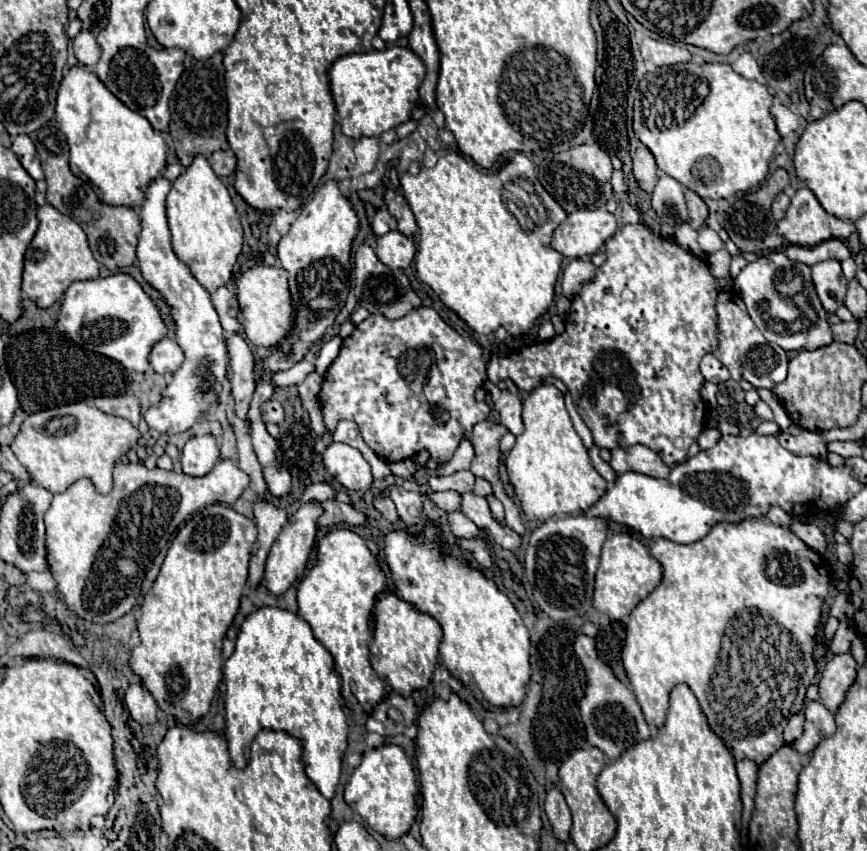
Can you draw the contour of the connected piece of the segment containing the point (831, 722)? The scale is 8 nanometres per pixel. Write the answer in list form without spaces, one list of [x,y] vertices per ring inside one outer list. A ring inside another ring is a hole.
[[[809,701],[803,713],[805,713],[805,731],[801,739],[793,743],[793,749],[809,755],[819,745],[819,741],[831,737],[837,727],[833,713],[827,707],[823,707],[819,701]]]

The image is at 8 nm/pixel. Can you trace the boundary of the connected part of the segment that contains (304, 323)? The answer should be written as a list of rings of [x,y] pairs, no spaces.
[[[327,181],[315,193],[315,197],[299,209],[289,233],[279,241],[277,257],[281,261],[281,267],[289,273],[289,289],[295,303],[295,327],[277,347],[271,349],[271,355],[265,359],[259,387],[255,389],[251,401],[255,407],[261,407],[267,399],[273,397],[273,373],[291,369],[297,361],[301,361],[307,349],[321,339],[323,331],[329,325],[333,325],[335,317],[345,305],[351,275],[351,245],[357,233],[359,217],[353,203],[341,193],[339,181]]]

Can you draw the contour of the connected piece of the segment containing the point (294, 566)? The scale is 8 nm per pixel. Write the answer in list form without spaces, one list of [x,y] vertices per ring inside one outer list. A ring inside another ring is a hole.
[[[309,501],[309,503],[303,503],[297,513],[293,513],[293,517],[285,523],[285,527],[281,529],[281,535],[279,539],[275,541],[275,545],[271,547],[271,553],[267,557],[267,565],[265,565],[265,587],[279,595],[279,593],[285,593],[295,579],[299,579],[303,573],[305,573],[305,567],[307,567],[307,561],[309,561],[309,553],[313,549],[313,543],[315,543],[315,537],[317,537],[317,519],[321,517],[323,509],[321,509],[321,503],[319,501]]]

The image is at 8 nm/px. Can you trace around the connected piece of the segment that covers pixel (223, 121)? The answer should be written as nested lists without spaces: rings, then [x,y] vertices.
[[[215,53],[207,61],[189,61],[181,79],[177,81],[175,95],[171,99],[171,125],[169,133],[175,143],[175,151],[183,167],[191,165],[195,155],[211,157],[217,149],[229,149],[225,129],[227,129],[227,101],[223,97],[225,87],[225,69],[223,69],[223,53]]]

